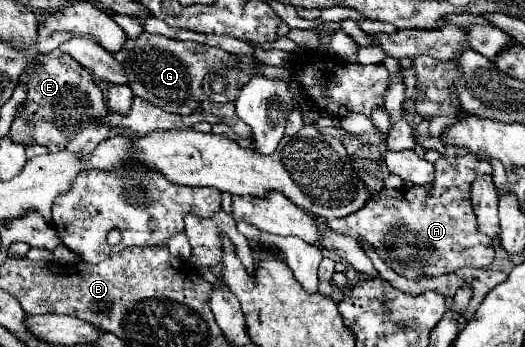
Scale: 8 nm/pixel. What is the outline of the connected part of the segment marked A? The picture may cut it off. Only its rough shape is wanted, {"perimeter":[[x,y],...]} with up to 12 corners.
{"perimeter":[[440,157],[430,187],[382,189],[326,221],[406,279],[488,267],[470,187],[492,167]]}

